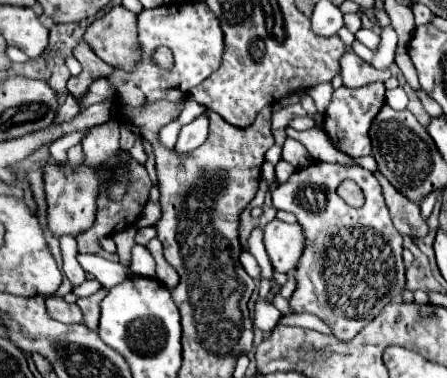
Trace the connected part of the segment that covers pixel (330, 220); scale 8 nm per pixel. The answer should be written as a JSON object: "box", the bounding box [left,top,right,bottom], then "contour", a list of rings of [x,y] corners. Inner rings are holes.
{"box":[271,161,405,341],"contour":[[[313,161],[309,167],[295,171],[271,195],[273,195],[273,205],[277,209],[291,211],[307,235],[307,247],[295,269],[297,289],[293,291],[289,299],[291,311],[293,313],[313,313],[331,327],[333,335],[339,341],[351,341],[367,323],[371,323],[379,315],[379,311],[387,303],[399,299],[405,287],[405,269],[403,269],[403,259],[401,259],[403,237],[391,223],[377,177],[365,171],[363,167],[347,169],[341,165]],[[343,179],[353,179],[357,185],[361,185],[361,191],[365,193],[363,207],[353,209],[335,193],[335,187]]]}

